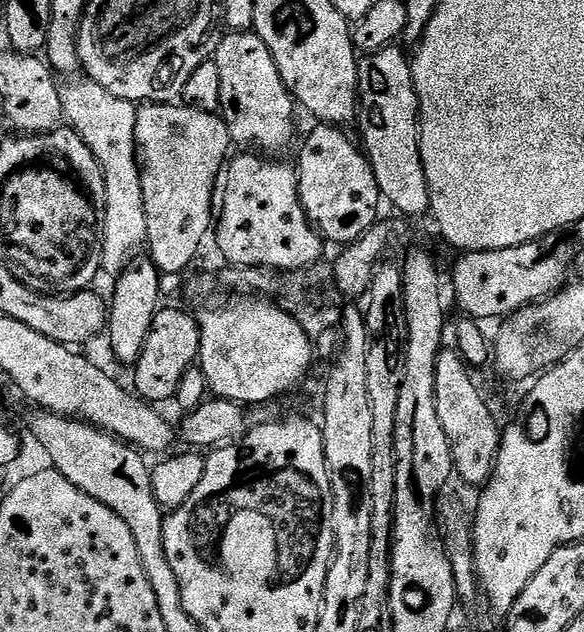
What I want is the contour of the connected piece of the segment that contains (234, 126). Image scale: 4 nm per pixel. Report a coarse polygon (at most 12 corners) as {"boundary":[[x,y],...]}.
{"boundary":[[253,30],[215,48],[234,145],[281,154],[295,99]]}

